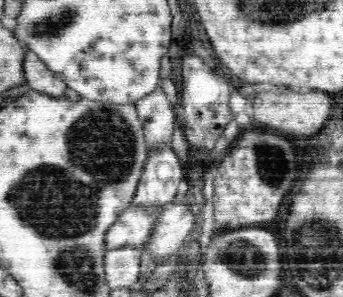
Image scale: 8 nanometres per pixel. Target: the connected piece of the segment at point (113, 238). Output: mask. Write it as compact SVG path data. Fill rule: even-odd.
M126 208L109 227L106 251L118 247L138 247L152 241L152 233L164 208Z

